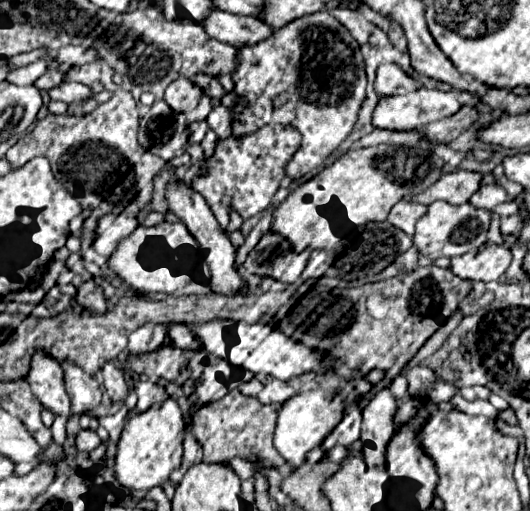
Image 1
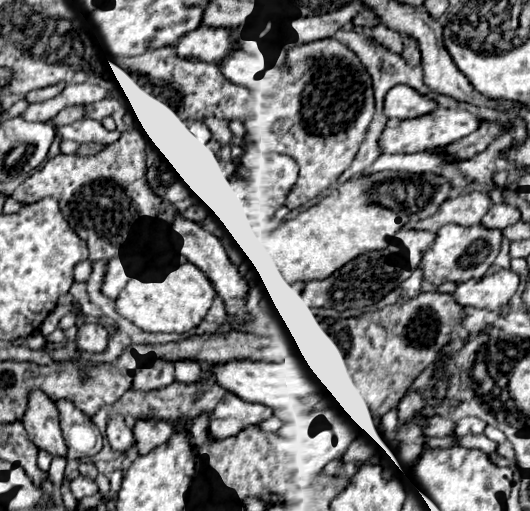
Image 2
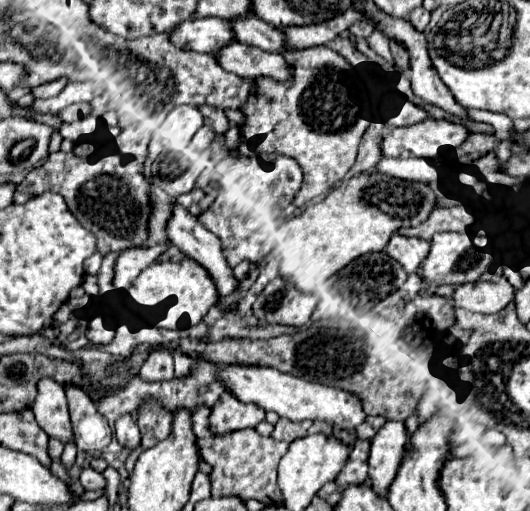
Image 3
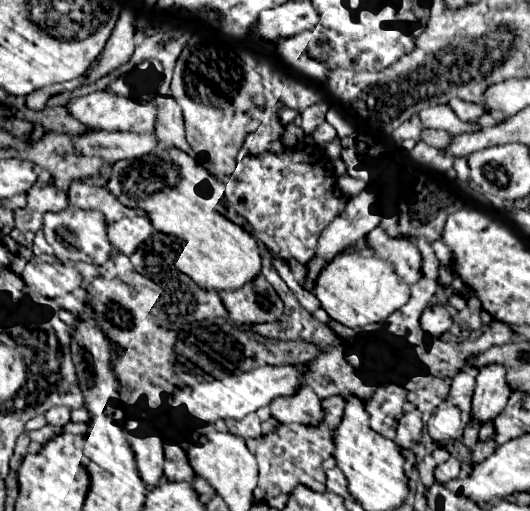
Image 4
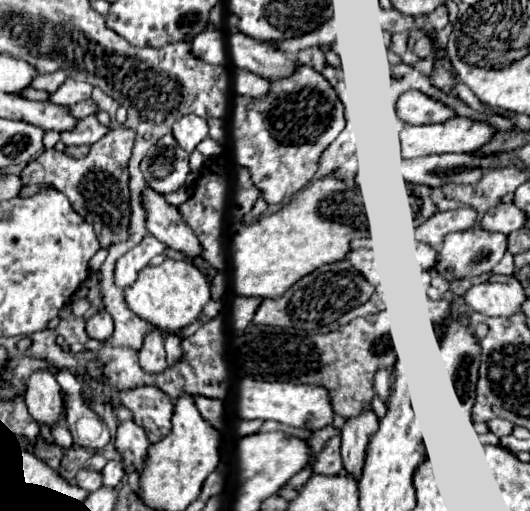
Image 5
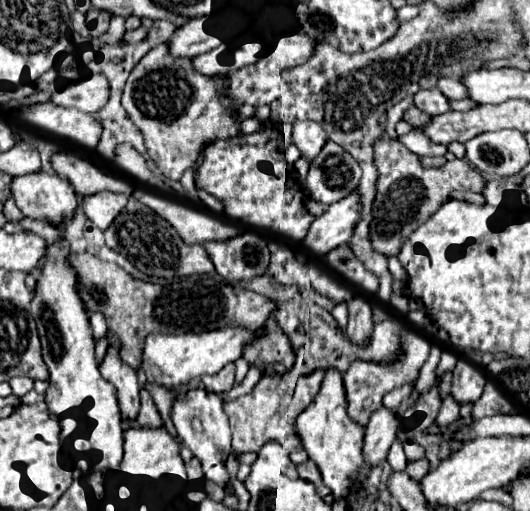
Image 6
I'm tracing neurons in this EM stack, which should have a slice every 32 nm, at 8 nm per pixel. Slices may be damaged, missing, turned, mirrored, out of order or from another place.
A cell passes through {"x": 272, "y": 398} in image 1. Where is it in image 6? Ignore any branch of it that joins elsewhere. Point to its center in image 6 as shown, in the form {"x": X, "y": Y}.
{"x": 225, "y": 381}

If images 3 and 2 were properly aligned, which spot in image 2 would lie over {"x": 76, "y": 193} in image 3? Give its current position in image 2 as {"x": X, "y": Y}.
{"x": 73, "y": 196}

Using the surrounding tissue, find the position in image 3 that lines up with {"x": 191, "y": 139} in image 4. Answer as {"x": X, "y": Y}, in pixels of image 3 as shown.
{"x": 348, "y": 162}

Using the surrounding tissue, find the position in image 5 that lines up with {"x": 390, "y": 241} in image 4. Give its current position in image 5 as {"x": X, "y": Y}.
{"x": 138, "y": 250}

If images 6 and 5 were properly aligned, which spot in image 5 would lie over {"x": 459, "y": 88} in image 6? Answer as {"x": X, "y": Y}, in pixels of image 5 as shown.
{"x": 47, "y": 77}

